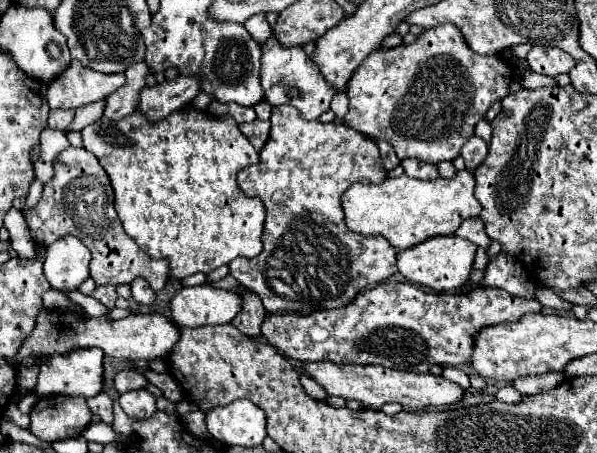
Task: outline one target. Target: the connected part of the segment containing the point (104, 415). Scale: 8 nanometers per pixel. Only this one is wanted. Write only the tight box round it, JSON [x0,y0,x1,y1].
[87,393,113,425]

